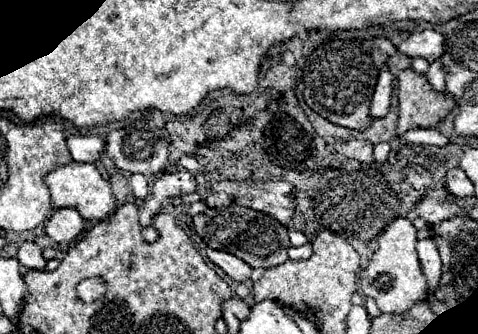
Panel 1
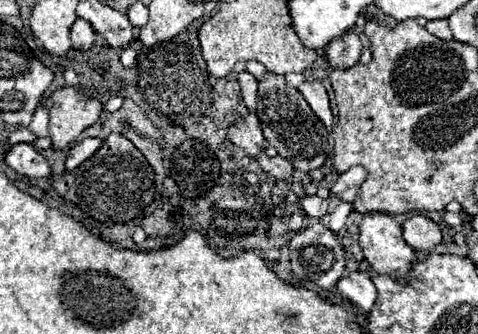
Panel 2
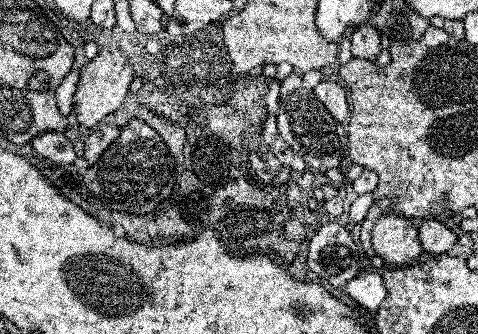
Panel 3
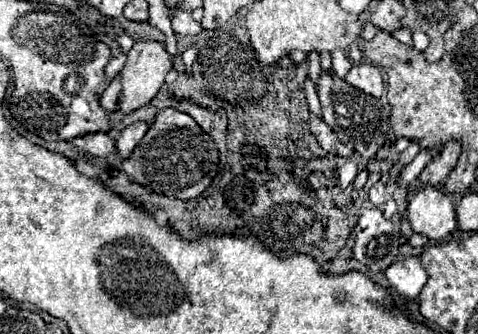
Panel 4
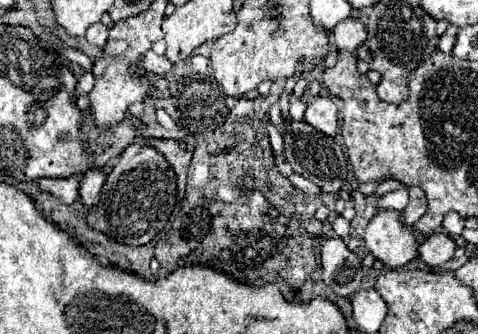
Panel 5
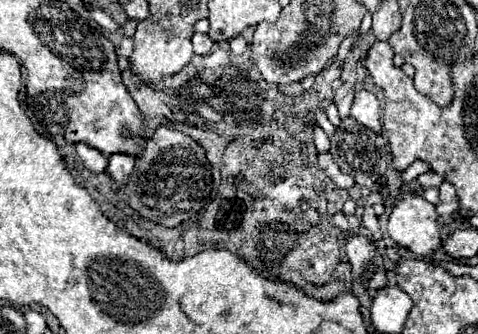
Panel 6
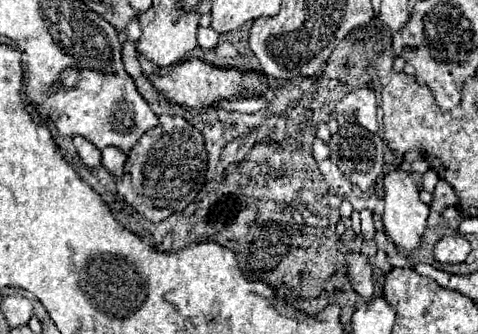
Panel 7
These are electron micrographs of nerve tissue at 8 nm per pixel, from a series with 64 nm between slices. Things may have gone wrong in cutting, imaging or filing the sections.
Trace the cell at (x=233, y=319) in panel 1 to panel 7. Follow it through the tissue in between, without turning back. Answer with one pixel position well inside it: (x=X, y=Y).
(x=395, y=13)

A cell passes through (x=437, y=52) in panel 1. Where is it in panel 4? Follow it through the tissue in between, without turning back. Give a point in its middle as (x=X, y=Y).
(x=101, y=145)

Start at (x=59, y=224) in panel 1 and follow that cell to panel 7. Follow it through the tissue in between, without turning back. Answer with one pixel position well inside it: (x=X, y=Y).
(x=452, y=249)

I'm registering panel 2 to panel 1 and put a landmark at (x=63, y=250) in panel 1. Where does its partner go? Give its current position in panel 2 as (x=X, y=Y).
(x=436, y=213)

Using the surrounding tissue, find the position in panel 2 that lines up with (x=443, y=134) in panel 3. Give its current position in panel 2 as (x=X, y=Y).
(x=424, y=131)

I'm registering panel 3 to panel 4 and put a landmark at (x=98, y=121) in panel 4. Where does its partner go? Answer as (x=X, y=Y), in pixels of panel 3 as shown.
(x=64, y=127)

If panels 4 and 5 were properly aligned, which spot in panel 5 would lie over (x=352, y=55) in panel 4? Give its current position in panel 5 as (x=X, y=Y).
(x=313, y=87)

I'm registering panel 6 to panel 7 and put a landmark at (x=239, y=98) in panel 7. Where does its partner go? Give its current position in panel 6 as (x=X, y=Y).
(x=240, y=108)

